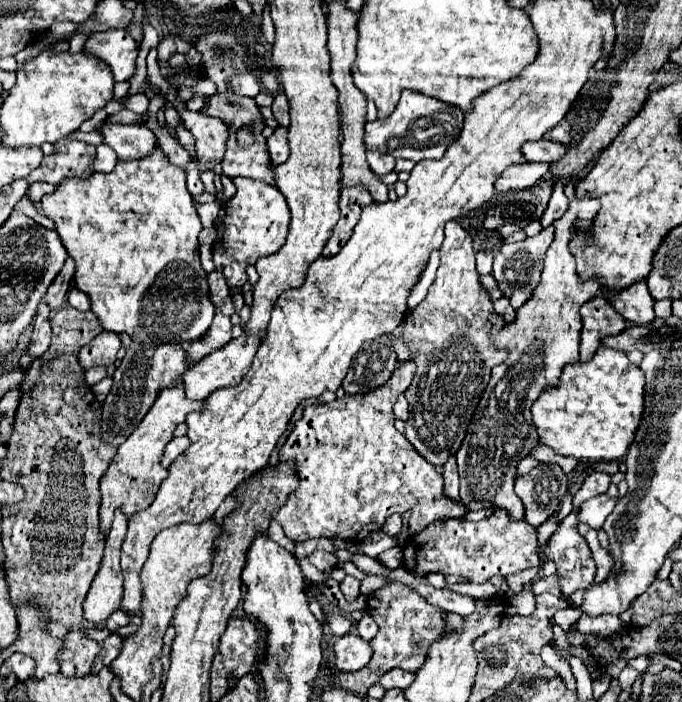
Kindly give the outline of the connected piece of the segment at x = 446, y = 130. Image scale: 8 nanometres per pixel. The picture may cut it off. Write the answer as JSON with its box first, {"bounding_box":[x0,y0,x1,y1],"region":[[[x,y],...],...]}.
{"bounding_box":[365,90,465,162],"region":[[[403,90],[401,100],[391,116],[365,124],[365,144],[369,150],[379,150],[395,158],[409,158],[415,162],[437,160],[457,140],[463,128],[463,116],[465,114],[453,104]]]}

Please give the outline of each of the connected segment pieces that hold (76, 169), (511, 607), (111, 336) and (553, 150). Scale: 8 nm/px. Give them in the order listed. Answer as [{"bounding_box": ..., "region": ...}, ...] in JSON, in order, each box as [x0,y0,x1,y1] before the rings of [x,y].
[{"bounding_box":[35,138,95,184],"region":[[[63,138],[53,144],[57,154],[45,156],[43,164],[35,170],[37,180],[59,184],[65,178],[87,178],[91,170],[91,160],[95,158],[95,146],[89,146],[85,142]]]},{"bounding_box":[505,592,536,616],"region":[[[521,592],[517,596],[513,596],[509,602],[507,602],[507,608],[505,608],[505,614],[513,616],[513,614],[521,614],[521,616],[531,616],[535,612],[536,599],[535,594],[529,594],[529,592]]]},{"bounding_box":[79,332,121,370],"region":[[[101,332],[79,352],[79,364],[89,370],[93,366],[109,366],[117,360],[117,352],[121,348],[121,338],[115,332]]]},{"bounding_box":[523,140,567,162],"region":[[[537,140],[537,142],[527,142],[523,146],[523,154],[531,162],[555,162],[567,152],[567,144],[557,144],[549,140]]]}]

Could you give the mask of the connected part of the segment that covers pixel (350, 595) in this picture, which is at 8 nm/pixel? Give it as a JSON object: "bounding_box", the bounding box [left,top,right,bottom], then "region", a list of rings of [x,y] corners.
{"bounding_box":[341,576,361,600],"region":[[[345,576],[345,580],[341,582],[341,592],[345,594],[347,600],[355,600],[361,592],[359,592],[359,580],[355,576]]]}

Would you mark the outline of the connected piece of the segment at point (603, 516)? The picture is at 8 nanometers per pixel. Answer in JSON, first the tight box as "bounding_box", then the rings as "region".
{"bounding_box":[579,494,615,530],"region":[[[607,494],[589,498],[579,508],[579,522],[585,522],[591,528],[599,530],[603,526],[603,520],[607,520],[607,516],[613,512],[613,506],[615,506],[615,500],[611,500]]]}

